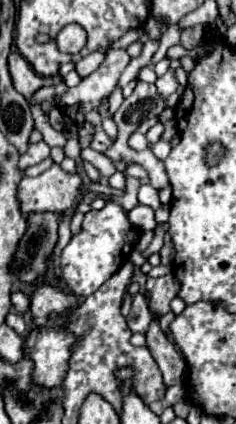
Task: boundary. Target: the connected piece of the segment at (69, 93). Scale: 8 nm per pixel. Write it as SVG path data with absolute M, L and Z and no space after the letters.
M110 49L104 63L92 75L84 77L74 89L66 89L66 93L54 97L54 105L58 109L78 105L82 113L98 111L102 99L108 99L116 89L120 73L126 69L128 61L130 57L124 49Z

